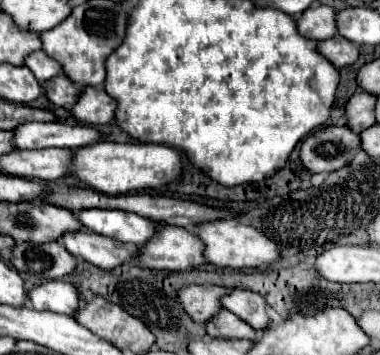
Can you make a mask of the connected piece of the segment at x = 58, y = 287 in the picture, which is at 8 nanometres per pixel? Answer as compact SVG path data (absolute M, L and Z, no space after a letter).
M48 281L30 289L30 303L38 311L56 311L72 317L80 307L80 295L68 281Z

